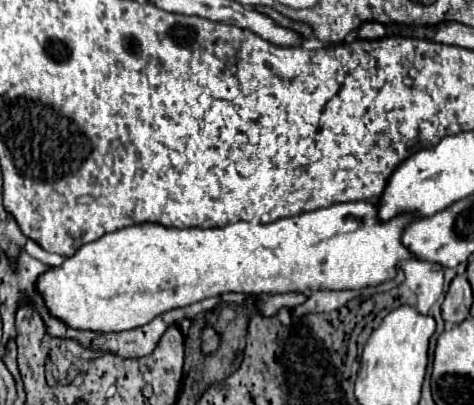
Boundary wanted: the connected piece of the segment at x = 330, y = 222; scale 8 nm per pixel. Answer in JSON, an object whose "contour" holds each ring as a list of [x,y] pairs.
{"contour":[[[354,201],[354,203],[336,203],[318,211],[310,211],[310,213],[302,213],[296,217],[284,217],[278,219],[270,225],[252,225],[246,221],[236,221],[230,223],[226,227],[218,227],[218,229],[202,229],[202,227],[188,227],[188,229],[178,229],[178,227],[164,227],[160,223],[140,223],[140,225],[132,225],[132,227],[124,227],[118,229],[114,233],[106,233],[100,239],[82,245],[72,257],[66,257],[62,265],[58,267],[50,267],[46,269],[38,279],[36,279],[36,291],[40,293],[40,297],[44,299],[44,305],[48,309],[48,313],[56,319],[60,319],[64,325],[72,327],[72,329],[86,329],[86,331],[96,331],[96,333],[120,333],[120,331],[128,331],[128,329],[136,329],[142,327],[146,323],[150,323],[154,317],[178,309],[178,307],[186,307],[192,305],[196,301],[208,299],[208,297],[220,297],[224,293],[236,291],[236,293],[288,293],[288,291],[318,291],[318,289],[334,289],[334,291],[342,291],[342,289],[362,289],[362,287],[370,287],[370,285],[380,285],[388,279],[392,279],[396,275],[396,263],[402,259],[412,259],[412,253],[402,245],[400,237],[402,237],[402,229],[406,223],[412,221],[412,215],[398,215],[392,221],[380,221],[376,217],[378,207],[374,203],[366,203],[366,201]]]}

